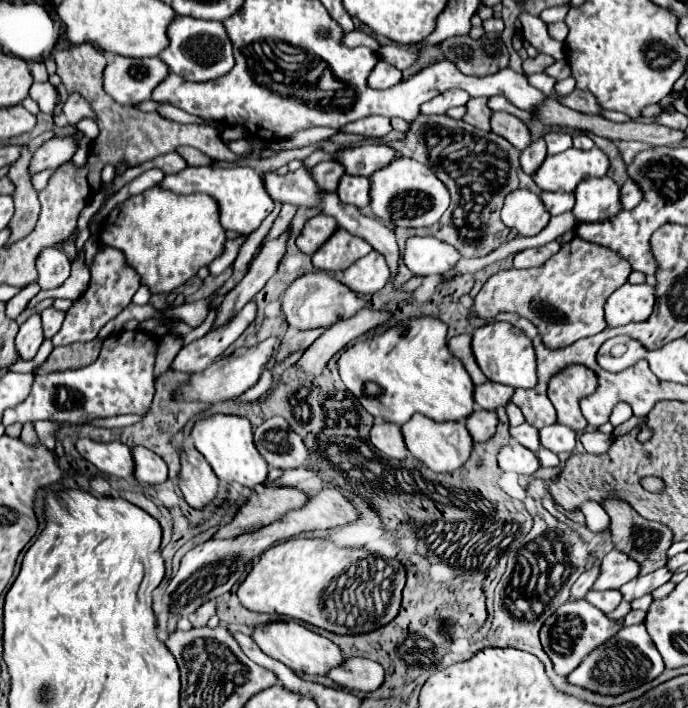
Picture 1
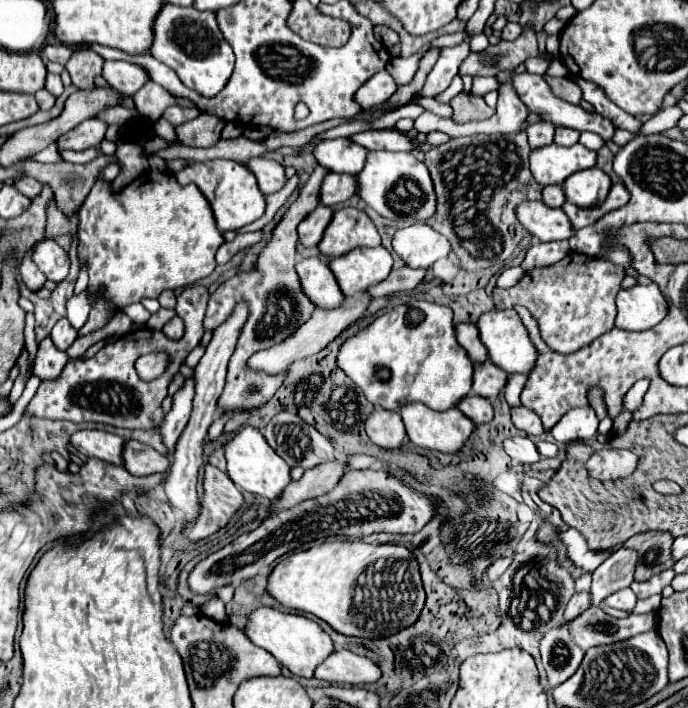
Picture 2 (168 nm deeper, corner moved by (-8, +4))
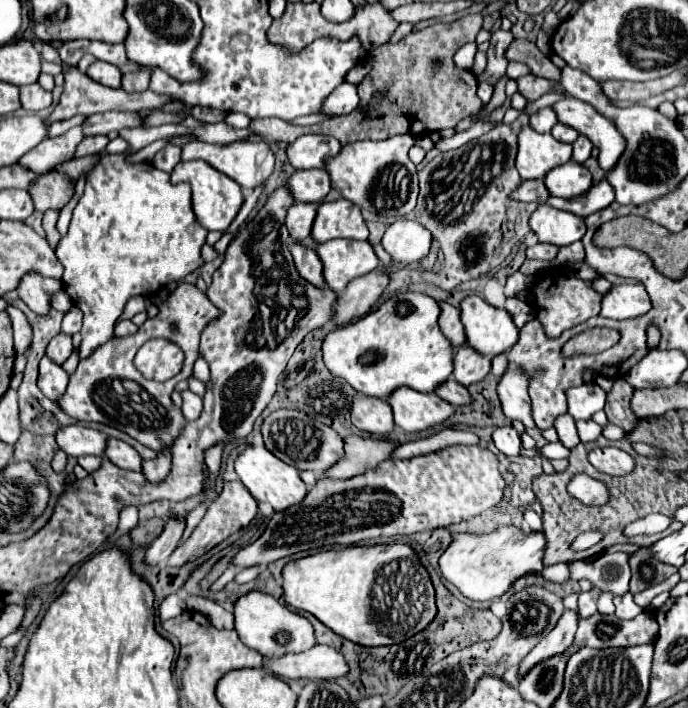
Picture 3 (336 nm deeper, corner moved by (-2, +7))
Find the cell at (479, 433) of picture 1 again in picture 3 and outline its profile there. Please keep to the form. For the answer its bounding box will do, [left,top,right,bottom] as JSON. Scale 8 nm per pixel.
[435,377,471,407]

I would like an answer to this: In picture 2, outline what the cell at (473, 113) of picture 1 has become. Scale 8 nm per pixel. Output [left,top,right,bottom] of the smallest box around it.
[451,92,493,124]

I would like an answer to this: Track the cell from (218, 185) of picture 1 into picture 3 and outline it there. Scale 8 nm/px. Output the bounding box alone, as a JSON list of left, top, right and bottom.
[171,161,243,231]

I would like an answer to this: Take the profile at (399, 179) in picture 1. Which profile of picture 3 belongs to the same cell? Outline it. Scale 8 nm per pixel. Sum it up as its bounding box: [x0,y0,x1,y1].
[325,135,419,217]

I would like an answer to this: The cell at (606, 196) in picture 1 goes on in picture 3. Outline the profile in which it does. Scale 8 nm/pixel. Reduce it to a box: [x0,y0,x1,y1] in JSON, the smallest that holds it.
[543,161,591,199]

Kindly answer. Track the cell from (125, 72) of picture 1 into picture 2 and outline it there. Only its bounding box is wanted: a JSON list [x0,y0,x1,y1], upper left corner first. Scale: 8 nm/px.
[103,60,149,96]

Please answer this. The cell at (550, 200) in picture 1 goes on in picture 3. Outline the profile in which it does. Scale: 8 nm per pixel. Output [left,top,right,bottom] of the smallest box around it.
[509,181,549,203]

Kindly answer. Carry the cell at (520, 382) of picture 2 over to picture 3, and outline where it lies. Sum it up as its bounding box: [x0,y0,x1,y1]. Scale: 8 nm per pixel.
[491,353,509,377]

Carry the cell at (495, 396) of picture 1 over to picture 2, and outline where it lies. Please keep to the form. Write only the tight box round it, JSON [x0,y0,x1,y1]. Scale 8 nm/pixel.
[473,360,509,400]

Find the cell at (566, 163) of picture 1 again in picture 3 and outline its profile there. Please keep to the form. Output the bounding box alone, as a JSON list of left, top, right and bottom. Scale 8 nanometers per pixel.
[515,125,571,179]

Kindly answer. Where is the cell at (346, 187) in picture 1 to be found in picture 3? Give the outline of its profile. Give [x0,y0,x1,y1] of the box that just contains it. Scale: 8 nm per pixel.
[285,169,331,203]

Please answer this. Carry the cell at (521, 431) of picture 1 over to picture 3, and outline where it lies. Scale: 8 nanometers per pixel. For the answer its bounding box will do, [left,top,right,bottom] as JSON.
[497,365,535,427]

